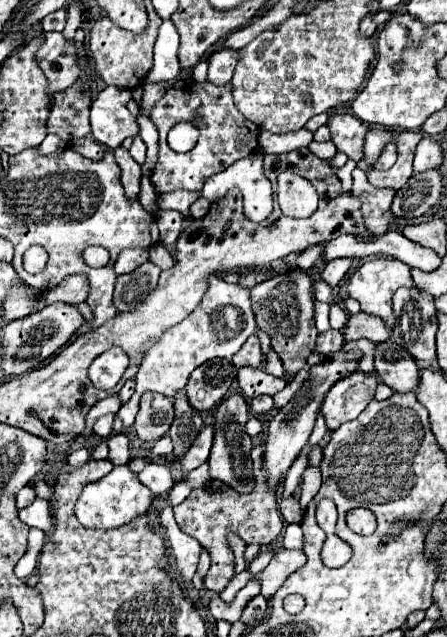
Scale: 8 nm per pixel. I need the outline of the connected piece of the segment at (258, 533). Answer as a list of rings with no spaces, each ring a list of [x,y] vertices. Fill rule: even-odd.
[[[262,445],[253,447],[252,464],[256,479],[254,479],[252,493],[238,495],[238,491],[234,491],[228,485],[220,489],[200,487],[200,489],[194,489],[184,503],[174,507],[174,517],[180,529],[196,537],[212,557],[212,565],[206,577],[208,581],[206,585],[212,591],[222,591],[228,585],[228,581],[234,577],[234,553],[232,553],[232,547],[228,545],[228,533],[236,533],[240,539],[246,541],[246,545],[252,545],[252,543],[268,545],[280,535],[284,527],[284,519],[276,511],[276,497],[266,489],[266,481],[262,475],[262,453],[264,453]]]

